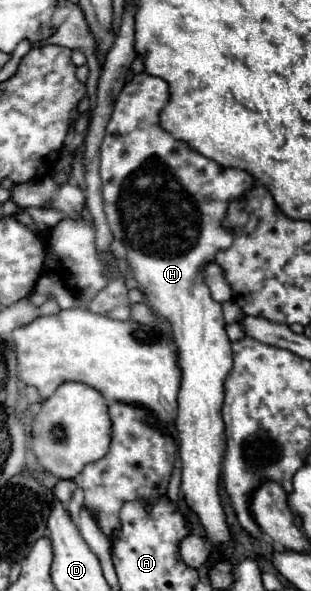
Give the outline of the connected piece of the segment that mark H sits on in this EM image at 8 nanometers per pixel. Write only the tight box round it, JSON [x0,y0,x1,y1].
[100,72,254,554]

